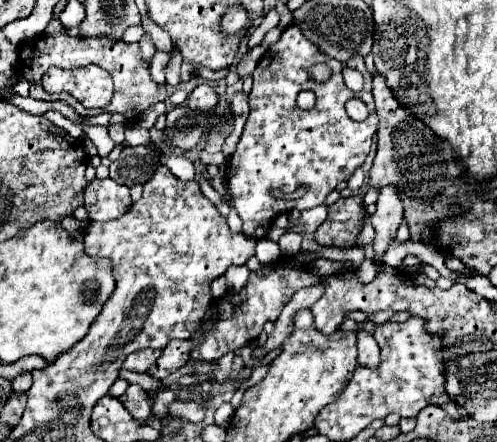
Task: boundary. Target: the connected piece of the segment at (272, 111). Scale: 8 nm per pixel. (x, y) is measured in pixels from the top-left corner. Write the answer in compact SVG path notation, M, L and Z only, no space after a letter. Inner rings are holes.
M296 25L284 29L278 43L274 43L258 67L254 69L254 87L250 91L250 113L238 141L238 147L226 165L226 185L234 201L234 209L242 219L242 233L252 239L262 239L272 221L280 213L290 213L292 209L304 211L312 209L336 189L340 181L348 181L358 165L364 163L372 137L378 129L378 115L372 99L372 75L366 71L362 57L352 57L348 67L358 69L364 75L364 89L354 93L344 85L342 63L322 55ZM316 63L326 63L332 69L332 75L326 83L316 83L308 77L308 69ZM304 89L314 91L316 105L310 111L304 111L296 105L296 95ZM352 97L362 99L368 105L368 119L358 123L352 121L344 105ZM308 185L308 191L302 199L286 199L276 193L288 195L296 187Z

